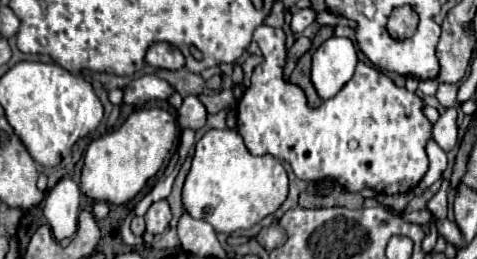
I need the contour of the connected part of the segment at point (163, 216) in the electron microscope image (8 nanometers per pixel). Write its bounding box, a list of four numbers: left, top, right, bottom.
[145,201,171,235]

